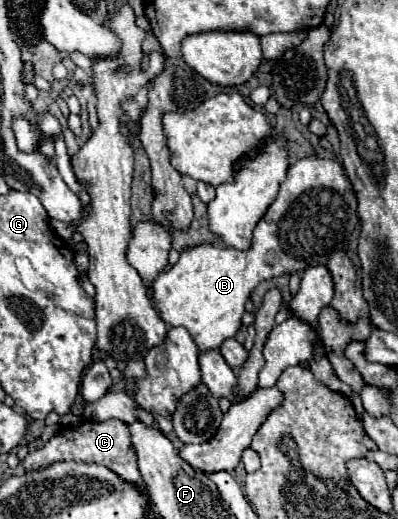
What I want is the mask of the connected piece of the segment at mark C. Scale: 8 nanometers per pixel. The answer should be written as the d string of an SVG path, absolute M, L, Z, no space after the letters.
M109 419L109 421L83 421L77 427L61 427L55 437L51 437L41 449L31 449L27 457L23 459L25 471L33 471L39 467L47 467L55 461L75 461L75 463L97 463L113 473L117 473L121 479L137 487L141 493L147 491L145 481L141 479L141 473L137 469L137 455L135 447L131 443L131 433L127 429L127 423L121 419Z

